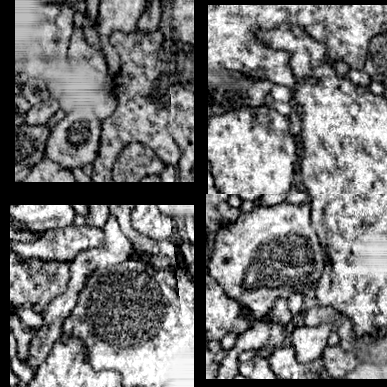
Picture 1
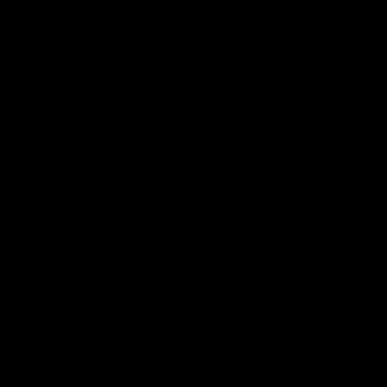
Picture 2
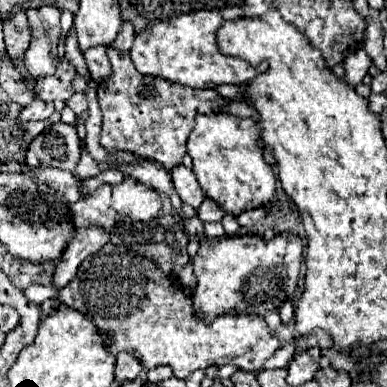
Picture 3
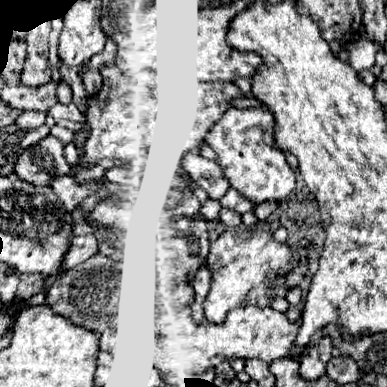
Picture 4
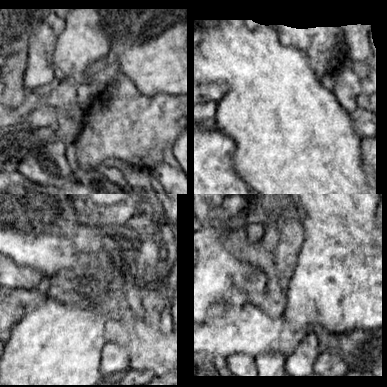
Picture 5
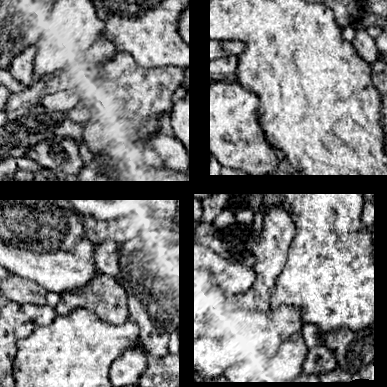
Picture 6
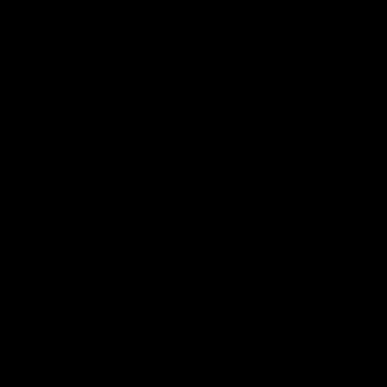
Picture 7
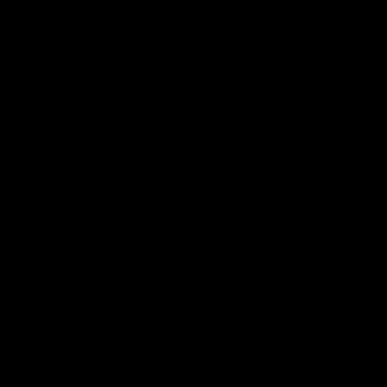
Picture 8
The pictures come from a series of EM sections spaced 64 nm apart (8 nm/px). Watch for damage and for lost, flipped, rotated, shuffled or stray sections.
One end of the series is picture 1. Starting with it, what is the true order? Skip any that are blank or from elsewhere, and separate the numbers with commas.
1, 3, 4, 5, 6

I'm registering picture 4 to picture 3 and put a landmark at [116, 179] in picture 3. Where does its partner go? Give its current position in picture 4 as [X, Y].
[108, 188]

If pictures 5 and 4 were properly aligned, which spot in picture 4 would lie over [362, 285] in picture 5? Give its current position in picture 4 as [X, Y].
[381, 289]

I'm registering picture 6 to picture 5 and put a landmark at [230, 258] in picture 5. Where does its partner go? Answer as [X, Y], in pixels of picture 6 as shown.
[216, 258]

